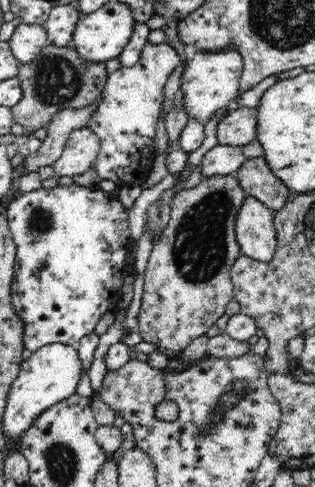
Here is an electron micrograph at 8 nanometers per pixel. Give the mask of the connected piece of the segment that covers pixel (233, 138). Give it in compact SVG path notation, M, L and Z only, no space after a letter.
M240 107L228 112L218 125L218 141L220 145L244 147L258 140L257 108Z

